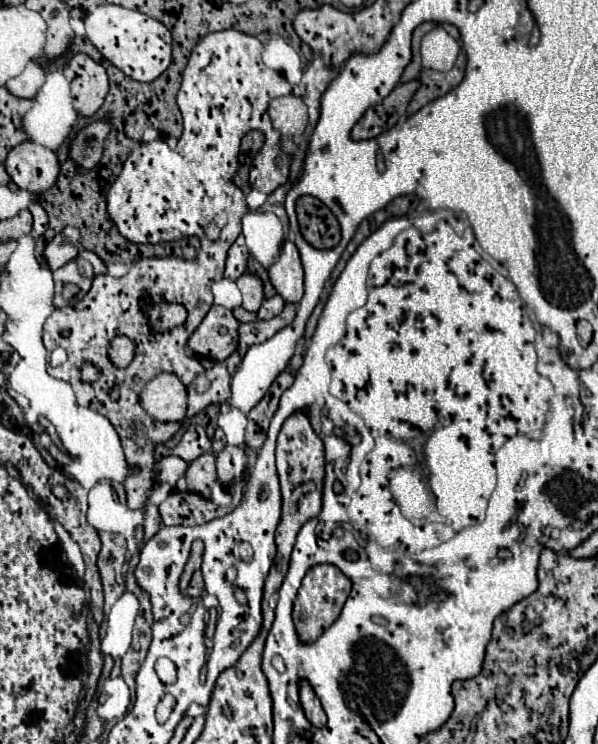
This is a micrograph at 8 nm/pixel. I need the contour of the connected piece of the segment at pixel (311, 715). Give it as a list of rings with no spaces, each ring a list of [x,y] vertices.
[[[306,681],[300,683],[300,703],[302,703],[302,709],[306,713],[306,719],[314,727],[322,727],[326,723],[326,713],[322,709],[322,703],[320,703],[320,699],[316,697],[316,693],[310,689],[310,685]]]

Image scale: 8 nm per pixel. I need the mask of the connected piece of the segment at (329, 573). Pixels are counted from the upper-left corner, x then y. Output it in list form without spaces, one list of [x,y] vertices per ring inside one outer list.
[[[328,563],[314,565],[304,575],[302,585],[298,589],[298,597],[294,601],[294,625],[304,643],[316,641],[322,635],[324,627],[330,627],[338,619],[338,615],[350,595],[350,589],[352,589],[350,579],[336,565],[328,565]]]

